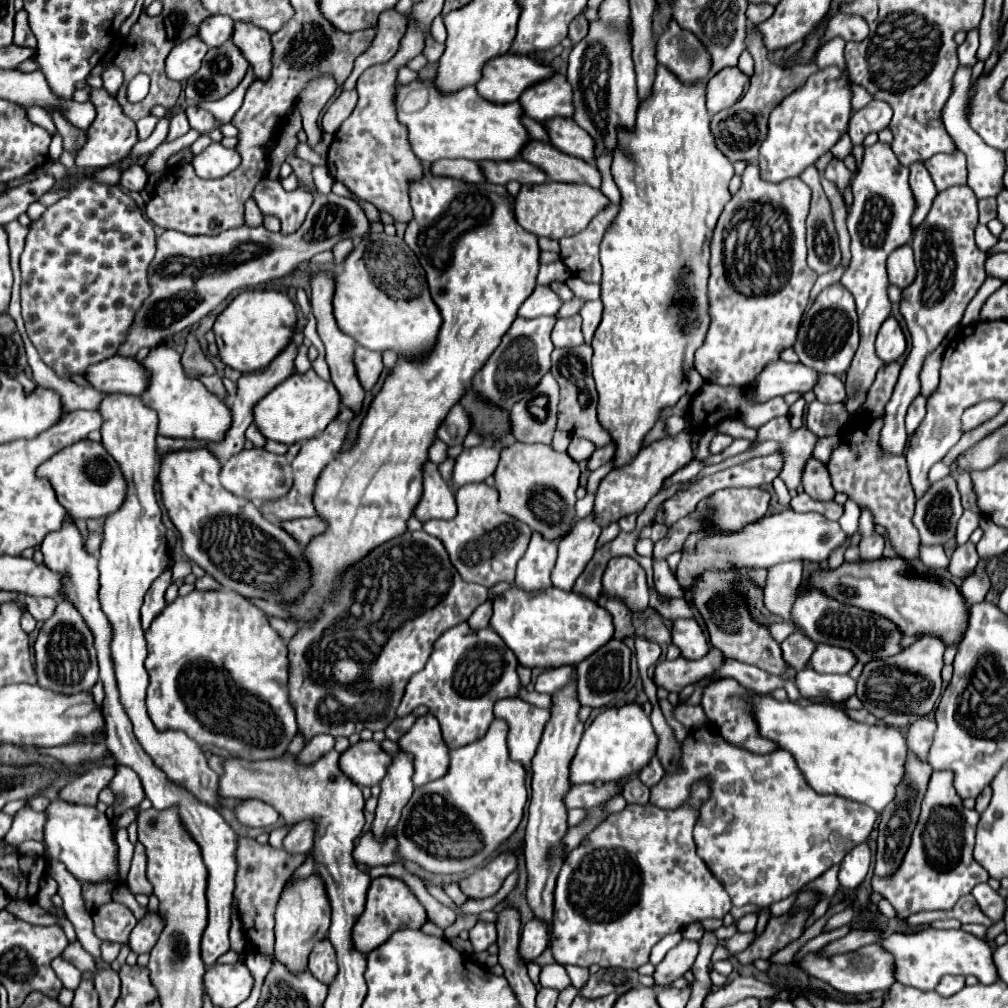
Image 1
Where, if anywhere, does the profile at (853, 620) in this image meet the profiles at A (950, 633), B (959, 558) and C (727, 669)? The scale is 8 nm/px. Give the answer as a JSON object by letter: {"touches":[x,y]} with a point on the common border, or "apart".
{"A":{"touches":[858,607]},"B":"apart","C":"apart"}

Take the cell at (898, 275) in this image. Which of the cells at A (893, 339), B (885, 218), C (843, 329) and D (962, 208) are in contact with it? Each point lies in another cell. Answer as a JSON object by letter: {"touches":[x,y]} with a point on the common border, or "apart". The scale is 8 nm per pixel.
{"A":"apart","B":{"touches":[889,256]},"C":"apart","D":{"touches":[915,267]}}

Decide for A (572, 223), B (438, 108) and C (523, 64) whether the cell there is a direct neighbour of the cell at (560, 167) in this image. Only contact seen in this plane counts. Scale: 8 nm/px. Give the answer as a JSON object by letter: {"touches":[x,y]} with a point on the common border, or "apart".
{"A":{"touches":[574,183]},"B":{"touches":[524,147]},"C":"apart"}

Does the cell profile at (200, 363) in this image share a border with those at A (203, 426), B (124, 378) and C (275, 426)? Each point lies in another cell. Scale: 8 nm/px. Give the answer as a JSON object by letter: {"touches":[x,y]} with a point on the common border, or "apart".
{"A":{"touches":[184,369]},"B":"apart","C":"apart"}

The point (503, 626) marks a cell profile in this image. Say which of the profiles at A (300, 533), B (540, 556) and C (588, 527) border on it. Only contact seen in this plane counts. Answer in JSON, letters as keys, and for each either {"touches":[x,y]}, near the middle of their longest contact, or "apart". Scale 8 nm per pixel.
{"A":"apart","B":{"touches":[530,590]},"C":{"touches":[561,589]}}

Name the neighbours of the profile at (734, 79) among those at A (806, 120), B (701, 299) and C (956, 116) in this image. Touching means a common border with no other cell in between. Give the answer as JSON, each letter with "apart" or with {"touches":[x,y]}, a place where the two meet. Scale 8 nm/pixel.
{"A":"apart","B":{"touches":[706,99]},"C":"apart"}

